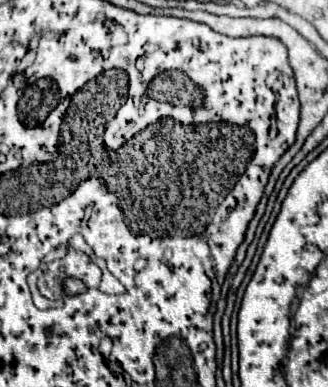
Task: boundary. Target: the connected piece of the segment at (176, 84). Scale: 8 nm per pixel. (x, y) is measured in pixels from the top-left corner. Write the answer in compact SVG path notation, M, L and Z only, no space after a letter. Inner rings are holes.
M169 70L157 74L149 88L147 96L173 104L173 106L199 106L203 102L203 92L193 84L181 70Z

